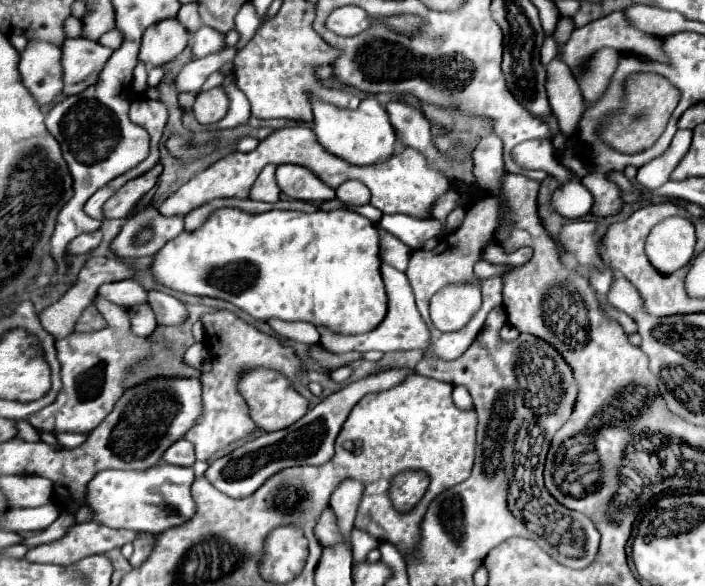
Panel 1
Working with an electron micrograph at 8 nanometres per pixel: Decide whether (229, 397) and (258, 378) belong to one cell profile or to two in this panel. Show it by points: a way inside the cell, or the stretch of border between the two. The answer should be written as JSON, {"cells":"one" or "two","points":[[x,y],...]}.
{"cells":"two","points":[[257,428],[257,425],[249,416],[248,404],[244,401],[242,394],[237,388],[241,374],[251,368],[268,368],[281,371],[293,383]]}

